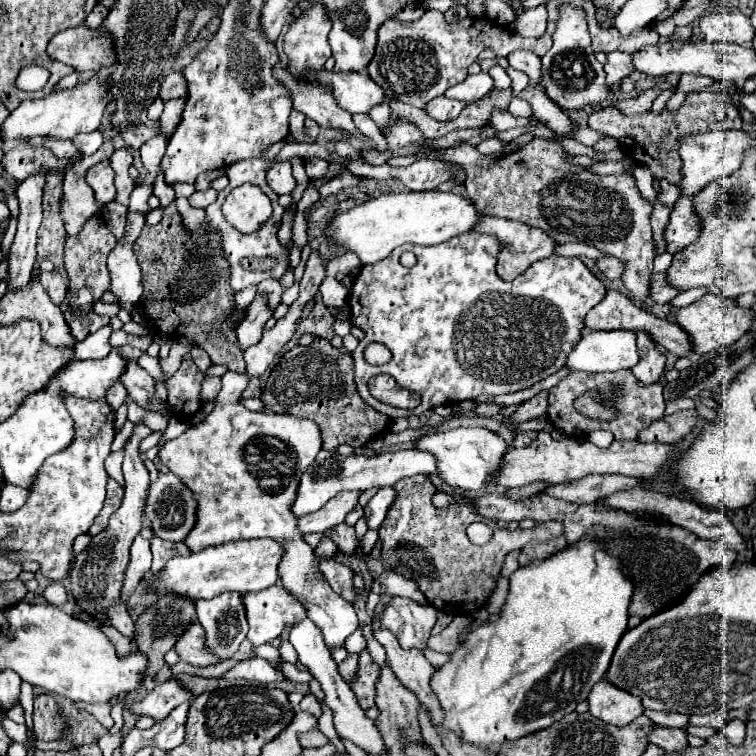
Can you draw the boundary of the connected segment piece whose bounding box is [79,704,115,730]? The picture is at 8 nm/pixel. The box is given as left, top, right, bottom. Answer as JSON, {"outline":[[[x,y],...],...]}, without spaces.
{"outline":[[[79,704],[81,708],[85,708],[85,710],[89,710],[107,730],[115,724],[113,722],[113,718],[109,716],[109,704]]]}

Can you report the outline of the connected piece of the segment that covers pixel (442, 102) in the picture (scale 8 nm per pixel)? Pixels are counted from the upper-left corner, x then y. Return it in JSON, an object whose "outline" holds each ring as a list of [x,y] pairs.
{"outline":[[[441,96],[441,98],[437,98],[437,100],[431,100],[431,102],[425,106],[425,112],[427,112],[431,118],[435,118],[435,120],[449,122],[449,120],[455,120],[465,106],[467,106],[465,102],[449,100],[449,98]]]}

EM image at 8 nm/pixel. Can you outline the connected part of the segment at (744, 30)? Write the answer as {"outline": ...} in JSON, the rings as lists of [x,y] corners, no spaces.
{"outline":[[[739,10],[705,14],[699,22],[699,28],[701,28],[701,36],[707,42],[749,44],[755,36],[753,26],[749,22],[749,16],[745,16]]]}

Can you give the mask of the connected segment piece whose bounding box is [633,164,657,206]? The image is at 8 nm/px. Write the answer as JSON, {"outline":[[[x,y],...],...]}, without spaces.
{"outline":[[[639,164],[633,174],[637,176],[637,188],[641,190],[641,196],[645,196],[645,200],[647,200],[651,206],[655,206],[657,196],[655,196],[655,190],[653,190],[653,176],[651,176],[649,168],[645,168],[645,166]]]}

